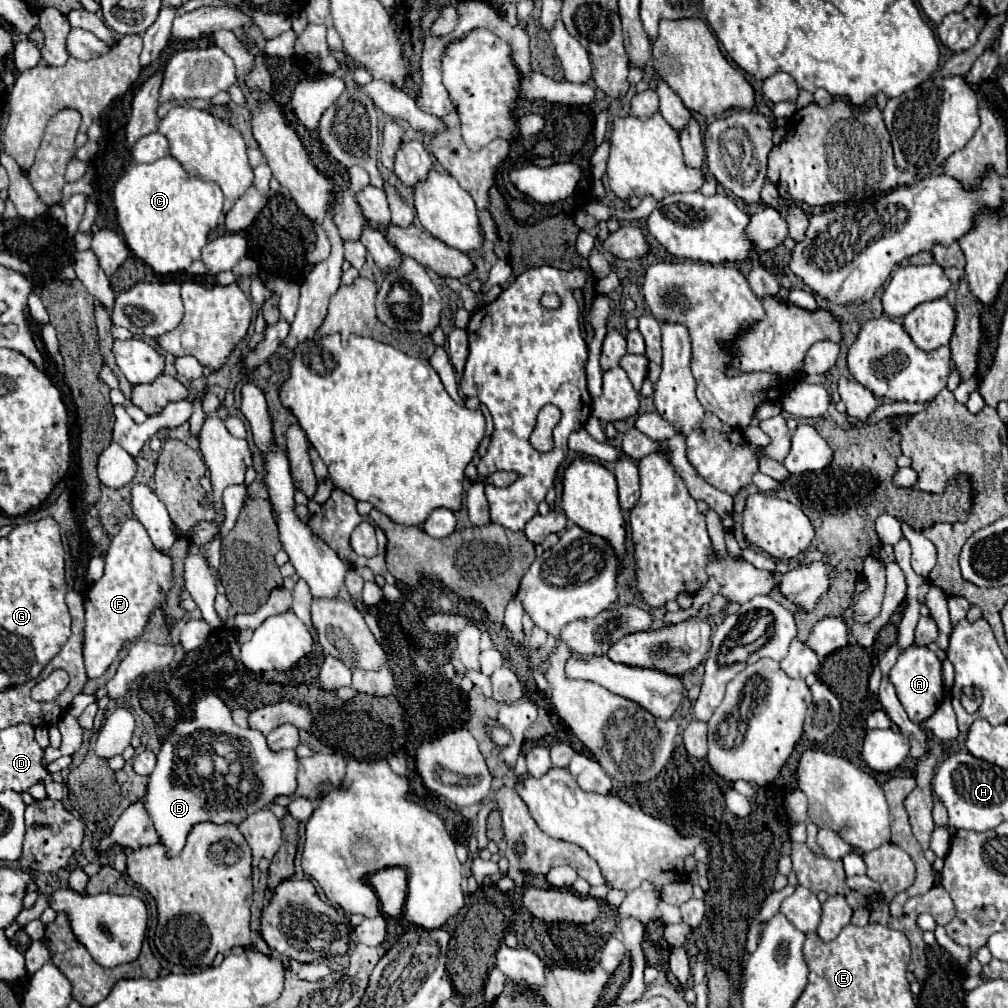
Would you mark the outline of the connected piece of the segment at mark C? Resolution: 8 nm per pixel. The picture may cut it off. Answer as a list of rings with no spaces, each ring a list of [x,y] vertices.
[[[163,156],[153,164],[133,164],[115,184],[113,202],[117,208],[119,228],[131,252],[149,264],[157,274],[171,274],[185,272],[195,260],[201,258],[201,248],[207,242],[209,232],[219,224],[223,192],[213,182],[203,182],[189,176],[173,156]]]

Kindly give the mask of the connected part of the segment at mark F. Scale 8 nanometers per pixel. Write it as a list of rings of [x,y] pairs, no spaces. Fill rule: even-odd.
[[[127,520],[121,526],[119,534],[111,540],[103,578],[87,592],[89,606],[85,606],[87,622],[83,656],[89,678],[99,678],[117,658],[123,644],[143,634],[151,610],[155,606],[161,606],[163,592],[171,588],[171,572],[171,558],[155,550],[143,524],[139,520]]]

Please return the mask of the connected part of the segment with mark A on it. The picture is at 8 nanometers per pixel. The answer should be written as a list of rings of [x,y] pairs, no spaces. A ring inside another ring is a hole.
[[[911,646],[905,652],[899,654],[897,664],[893,666],[891,674],[889,674],[895,690],[897,690],[897,698],[903,704],[909,720],[913,720],[915,724],[927,720],[941,704],[943,700],[943,680],[941,680],[941,660],[937,658],[935,652],[931,652],[925,646]]]

